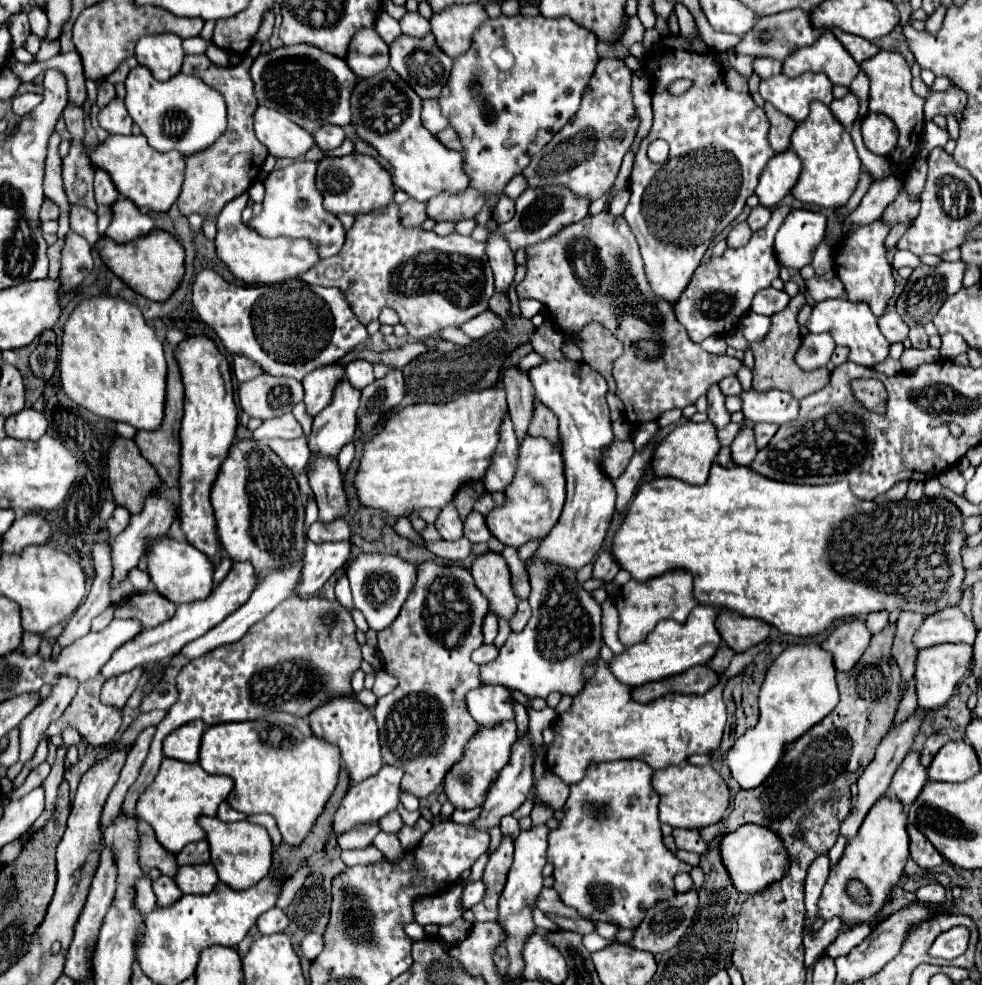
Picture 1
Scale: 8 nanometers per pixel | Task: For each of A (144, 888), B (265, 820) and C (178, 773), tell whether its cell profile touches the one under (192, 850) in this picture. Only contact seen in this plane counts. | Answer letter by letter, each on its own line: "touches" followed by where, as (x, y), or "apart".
A: apart
B: apart
C: touches (189, 843)

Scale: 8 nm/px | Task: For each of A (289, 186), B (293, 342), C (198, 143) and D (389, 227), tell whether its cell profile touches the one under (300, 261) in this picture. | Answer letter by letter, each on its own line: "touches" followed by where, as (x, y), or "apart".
A: touches (288, 237)
B: touches (273, 282)
C: apart
D: touches (311, 267)

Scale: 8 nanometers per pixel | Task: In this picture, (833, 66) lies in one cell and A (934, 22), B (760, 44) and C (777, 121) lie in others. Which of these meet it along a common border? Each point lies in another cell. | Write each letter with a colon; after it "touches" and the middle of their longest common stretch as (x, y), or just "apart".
A: apart
B: touches (802, 47)
C: apart

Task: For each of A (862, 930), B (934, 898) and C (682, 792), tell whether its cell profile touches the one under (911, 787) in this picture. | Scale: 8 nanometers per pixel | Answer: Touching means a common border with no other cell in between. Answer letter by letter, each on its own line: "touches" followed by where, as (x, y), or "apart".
A: apart
B: apart
C: apart

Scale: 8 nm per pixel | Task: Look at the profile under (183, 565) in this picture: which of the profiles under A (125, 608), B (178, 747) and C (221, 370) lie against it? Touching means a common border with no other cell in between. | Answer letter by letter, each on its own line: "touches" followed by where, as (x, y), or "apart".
A: touches (164, 596)
B: apart
C: touches (199, 550)

